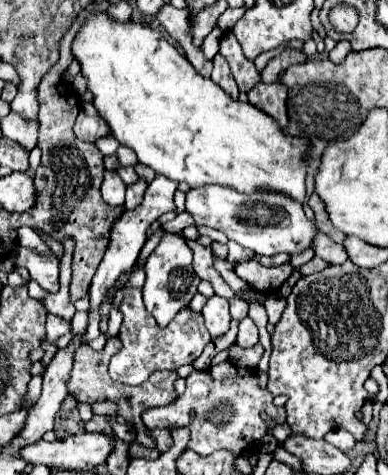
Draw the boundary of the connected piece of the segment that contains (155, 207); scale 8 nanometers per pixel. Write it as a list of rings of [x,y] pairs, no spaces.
[[[156,175],[154,181],[148,185],[142,203],[140,203],[136,209],[132,209],[132,211],[126,209],[126,211],[122,213],[122,217],[114,223],[112,233],[110,233],[110,243],[108,243],[106,255],[104,255],[104,259],[102,259],[102,263],[100,263],[100,267],[98,267],[98,271],[96,271],[96,275],[94,275],[94,279],[92,279],[92,285],[90,285],[88,327],[86,327],[84,333],[74,335],[68,347],[58,349],[54,357],[74,357],[74,353],[76,353],[76,349],[78,349],[80,345],[90,343],[92,339],[96,339],[96,337],[100,335],[100,319],[102,319],[100,307],[102,307],[104,299],[108,297],[108,291],[112,291],[112,287],[116,285],[116,281],[120,279],[120,275],[132,271],[132,267],[136,265],[136,259],[138,259],[138,255],[140,255],[140,249],[142,249],[144,243],[146,243],[146,231],[150,229],[150,225],[152,225],[162,213],[168,213],[168,211],[176,209],[176,207],[174,207],[174,201],[172,201],[176,189],[178,189],[178,183],[176,183],[176,181],[170,181],[170,179],[164,177],[164,175]]]

